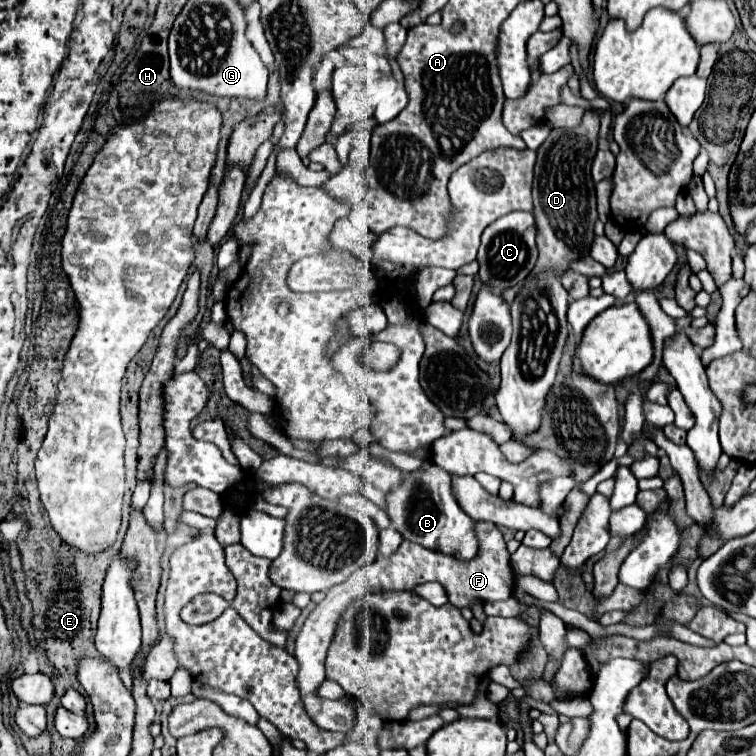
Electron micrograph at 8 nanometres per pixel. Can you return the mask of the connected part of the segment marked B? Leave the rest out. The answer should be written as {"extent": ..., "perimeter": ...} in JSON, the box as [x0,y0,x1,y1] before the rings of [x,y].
{"extent":[387,461,479,561],"perimeter":[[[425,461],[423,469],[403,473],[403,483],[387,495],[387,515],[403,539],[423,545],[431,551],[471,561],[479,553],[479,539],[475,535],[475,521],[463,513],[451,491],[451,475],[439,469],[433,461]]]}

